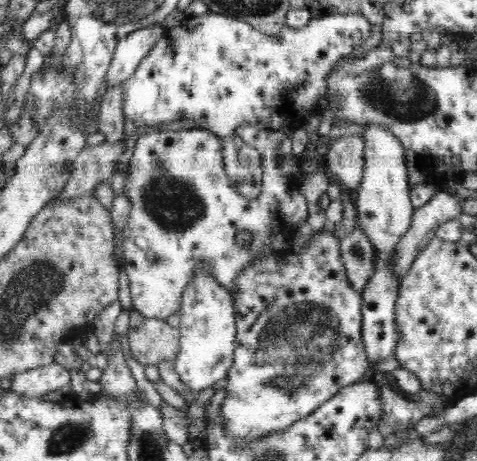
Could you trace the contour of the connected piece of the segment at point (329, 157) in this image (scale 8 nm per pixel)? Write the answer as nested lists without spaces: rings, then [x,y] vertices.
[[[348,135],[335,138],[327,147],[327,153],[324,156],[324,165],[328,169],[327,175],[334,175],[335,179],[344,189],[356,189],[362,181],[365,168],[364,160],[365,140],[360,135]]]

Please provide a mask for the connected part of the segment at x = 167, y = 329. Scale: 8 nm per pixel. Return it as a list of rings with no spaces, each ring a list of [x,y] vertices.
[[[138,311],[130,312],[128,333],[124,337],[129,342],[130,351],[134,360],[142,366],[157,366],[160,362],[174,361],[180,352],[179,328],[168,325],[165,320],[146,318]]]

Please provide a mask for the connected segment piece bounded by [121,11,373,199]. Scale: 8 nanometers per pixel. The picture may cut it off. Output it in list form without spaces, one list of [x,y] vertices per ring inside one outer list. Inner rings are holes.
[[[212,11],[207,12],[198,17],[198,26],[194,28],[180,28],[177,24],[174,28],[168,28],[170,30],[170,36],[164,36],[160,38],[160,41],[152,47],[152,50],[137,64],[136,70],[132,73],[132,76],[125,80],[122,85],[124,91],[124,104],[123,113],[124,116],[132,120],[139,127],[141,131],[145,126],[158,126],[158,124],[164,124],[164,122],[170,122],[172,120],[178,120],[183,118],[191,118],[199,124],[198,129],[206,129],[214,134],[216,137],[220,137],[222,141],[222,161],[224,162],[224,170],[228,176],[229,182],[236,189],[236,192],[243,194],[246,198],[255,199],[260,196],[261,186],[263,181],[263,168],[261,166],[261,154],[259,151],[246,144],[242,138],[235,134],[235,130],[242,125],[254,125],[261,127],[262,129],[270,129],[272,131],[280,130],[282,125],[286,125],[291,130],[296,130],[300,126],[304,125],[307,121],[307,116],[310,113],[315,115],[320,114],[321,110],[318,106],[318,99],[320,96],[325,96],[325,80],[331,73],[331,70],[335,68],[337,62],[348,56],[356,46],[363,44],[372,34],[373,25],[371,22],[364,18],[361,14],[328,14],[320,18],[310,20],[307,26],[304,28],[291,28],[290,26],[284,26],[280,32],[276,35],[267,36],[255,30],[250,24],[244,22],[244,20],[229,17],[225,14],[216,14]]]

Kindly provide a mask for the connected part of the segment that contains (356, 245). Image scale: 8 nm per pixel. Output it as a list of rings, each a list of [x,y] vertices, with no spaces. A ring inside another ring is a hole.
[[[356,228],[341,240],[340,255],[350,285],[362,294],[364,285],[375,271],[377,261],[372,243],[359,228]]]

